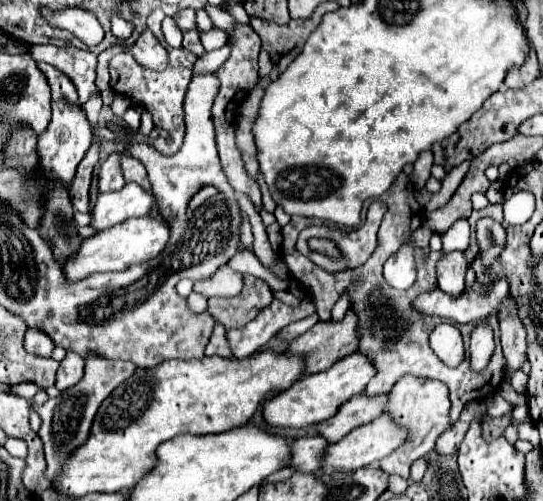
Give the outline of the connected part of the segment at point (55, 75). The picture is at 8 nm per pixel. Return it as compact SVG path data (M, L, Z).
M37 62L39 70L45 74L49 86L51 86L51 94L53 100L67 100L69 104L79 104L79 96L77 96L77 88L75 84L69 80L69 76L65 76L63 72L59 72L55 66L47 64L47 62Z

